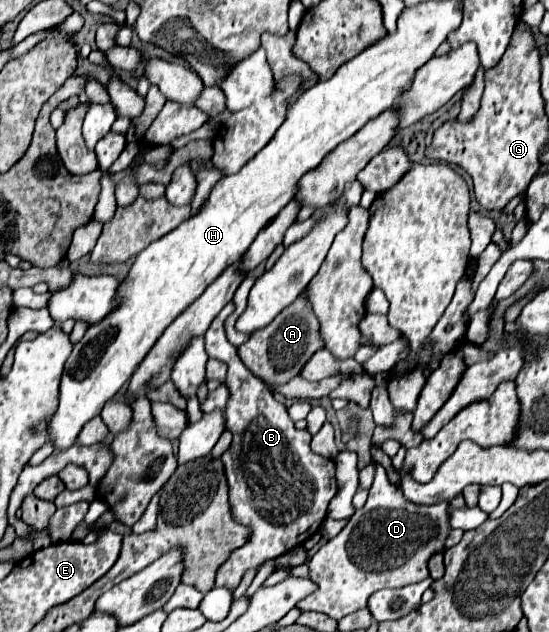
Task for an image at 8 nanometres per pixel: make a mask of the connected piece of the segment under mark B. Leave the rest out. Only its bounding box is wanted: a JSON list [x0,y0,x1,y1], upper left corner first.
[205,303,337,589]

